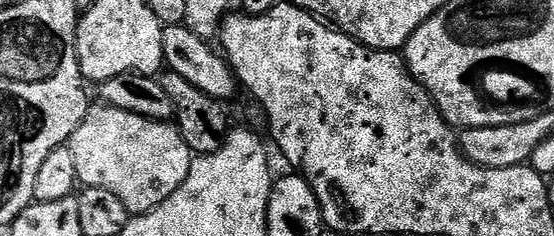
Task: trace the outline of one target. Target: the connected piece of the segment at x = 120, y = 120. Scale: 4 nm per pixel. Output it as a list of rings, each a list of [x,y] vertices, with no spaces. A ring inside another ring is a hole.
[[[101,102],[86,112],[84,122],[71,134],[68,147],[72,150],[79,185],[112,190],[131,216],[143,216],[160,206],[160,202],[176,194],[190,173],[190,147],[173,123],[149,120]]]

